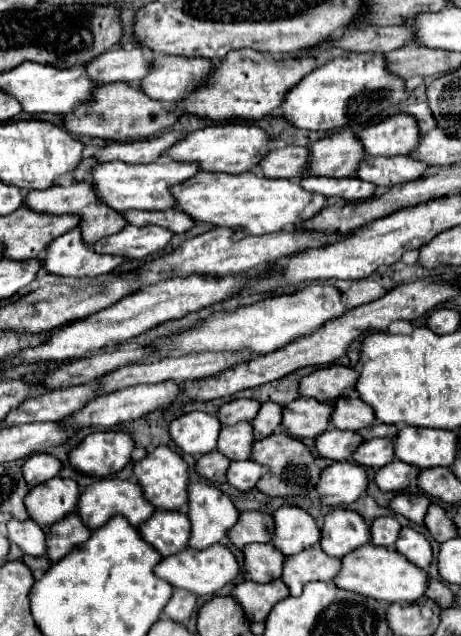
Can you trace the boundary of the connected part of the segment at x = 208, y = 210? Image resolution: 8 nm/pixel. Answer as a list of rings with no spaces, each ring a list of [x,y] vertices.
[[[200,171],[194,177],[170,187],[170,191],[176,201],[176,209],[184,211],[194,221],[236,229],[236,233],[232,235],[234,241],[248,235],[268,235],[288,225],[298,225],[312,219],[326,205],[326,197],[308,193],[290,179],[266,179],[264,175],[258,175],[254,171],[240,175]]]

